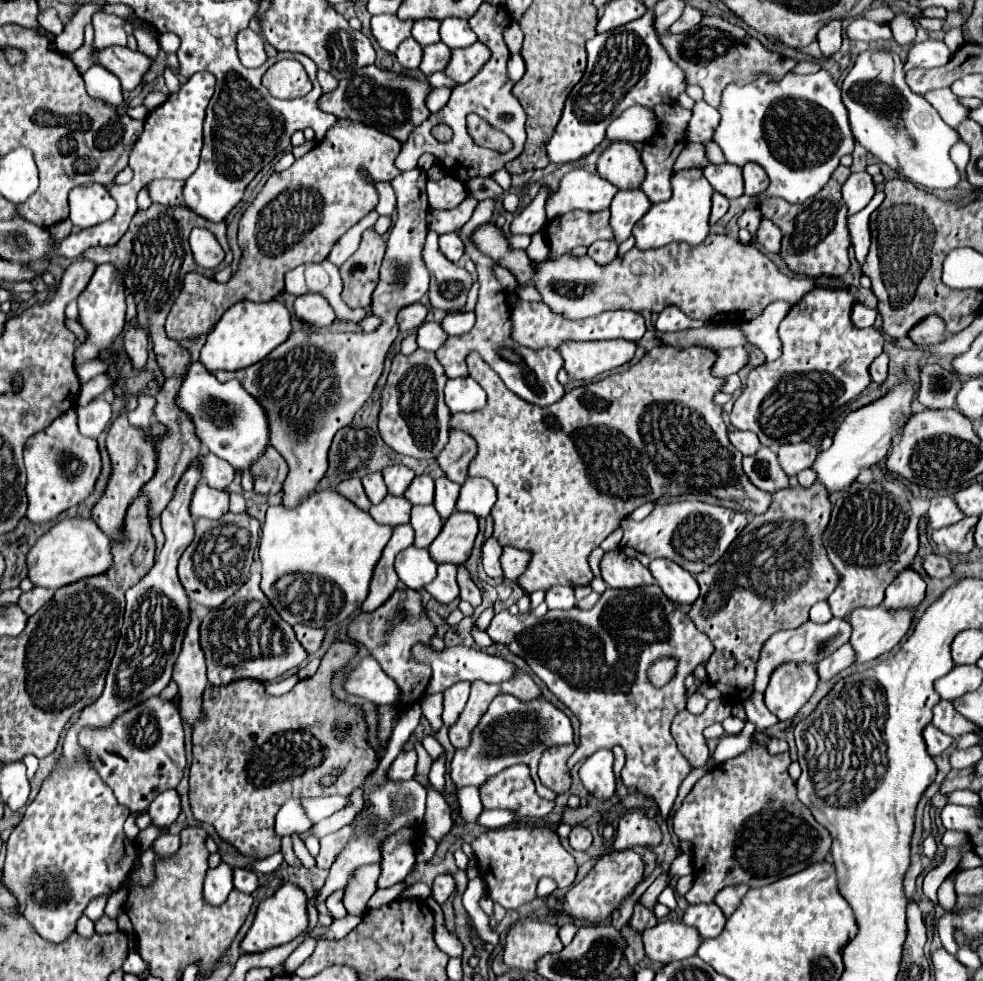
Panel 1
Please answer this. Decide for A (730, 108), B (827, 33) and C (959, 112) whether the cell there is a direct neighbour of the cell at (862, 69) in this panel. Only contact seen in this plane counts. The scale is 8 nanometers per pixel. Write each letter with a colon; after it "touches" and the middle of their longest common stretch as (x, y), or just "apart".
A: touches (847, 115)
B: apart
C: touches (937, 113)

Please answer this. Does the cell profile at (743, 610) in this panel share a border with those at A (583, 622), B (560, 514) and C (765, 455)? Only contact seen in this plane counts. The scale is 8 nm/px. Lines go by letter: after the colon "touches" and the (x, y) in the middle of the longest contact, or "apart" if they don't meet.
A: touches (705, 634)
B: touches (766, 510)
C: touches (781, 488)

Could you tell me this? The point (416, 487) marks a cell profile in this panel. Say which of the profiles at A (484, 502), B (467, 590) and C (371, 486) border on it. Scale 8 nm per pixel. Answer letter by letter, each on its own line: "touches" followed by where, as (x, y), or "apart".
A: apart
B: apart
C: apart

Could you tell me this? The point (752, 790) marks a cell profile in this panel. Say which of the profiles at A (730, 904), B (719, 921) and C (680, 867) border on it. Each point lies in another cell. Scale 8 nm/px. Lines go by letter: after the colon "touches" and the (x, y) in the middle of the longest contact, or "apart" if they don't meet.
A: touches (729, 885)
B: touches (702, 903)
C: touches (691, 865)

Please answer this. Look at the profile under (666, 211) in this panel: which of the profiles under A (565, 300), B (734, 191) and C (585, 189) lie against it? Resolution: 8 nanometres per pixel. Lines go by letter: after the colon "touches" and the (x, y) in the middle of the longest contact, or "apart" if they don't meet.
A: touches (672, 242)
B: touches (707, 180)
C: apart

